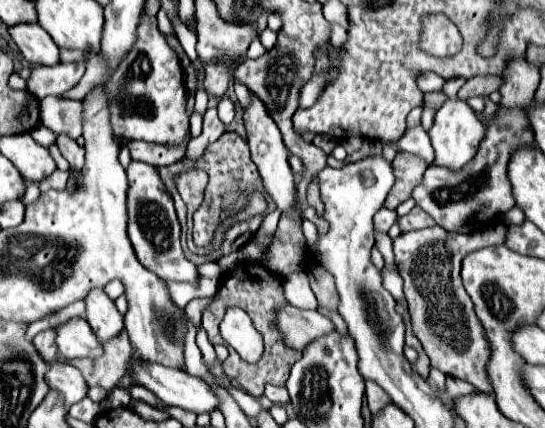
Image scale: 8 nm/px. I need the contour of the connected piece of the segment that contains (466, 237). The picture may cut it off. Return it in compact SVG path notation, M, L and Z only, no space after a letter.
M503 222L485 230L461 234L447 232L441 226L423 228L399 234L393 240L393 254L399 274L403 272L403 292L409 302L413 334L421 340L423 350L431 358L431 366L453 378L473 384L485 394L493 394L485 364L489 358L489 342L473 312L473 302L461 282L461 262L467 254L485 246L499 246L505 242L507 226Z

